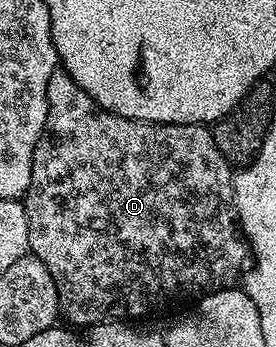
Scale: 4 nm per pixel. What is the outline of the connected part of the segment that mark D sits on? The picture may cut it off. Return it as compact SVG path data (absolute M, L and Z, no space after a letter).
M58 69L50 73L50 85L46 85L46 101L48 102L48 112L46 113L46 125L40 134L38 145L34 149L34 161L32 162L32 176L28 186L26 196L26 210L28 213L28 245L31 254L35 255L46 269L50 269L50 277L54 277L54 285L58 289L58 301L60 302L61 316L66 320L69 319L71 326L76 329L87 329L95 327L97 323L107 323L109 321L140 321L143 315L152 315L155 311L168 311L171 307L180 307L183 303L187 305L195 304L197 301L204 299L208 295L213 295L215 291L226 291L227 286L232 283L236 275L240 275L240 263L244 263L244 247L240 247L240 231L236 231L236 215L232 215L232 198L226 193L228 184L228 167L229 163L226 157L214 145L214 137L211 130L203 123L147 123L137 119L127 119L118 117L106 109L102 109L98 104L82 90L75 81L68 76L68 72Z

